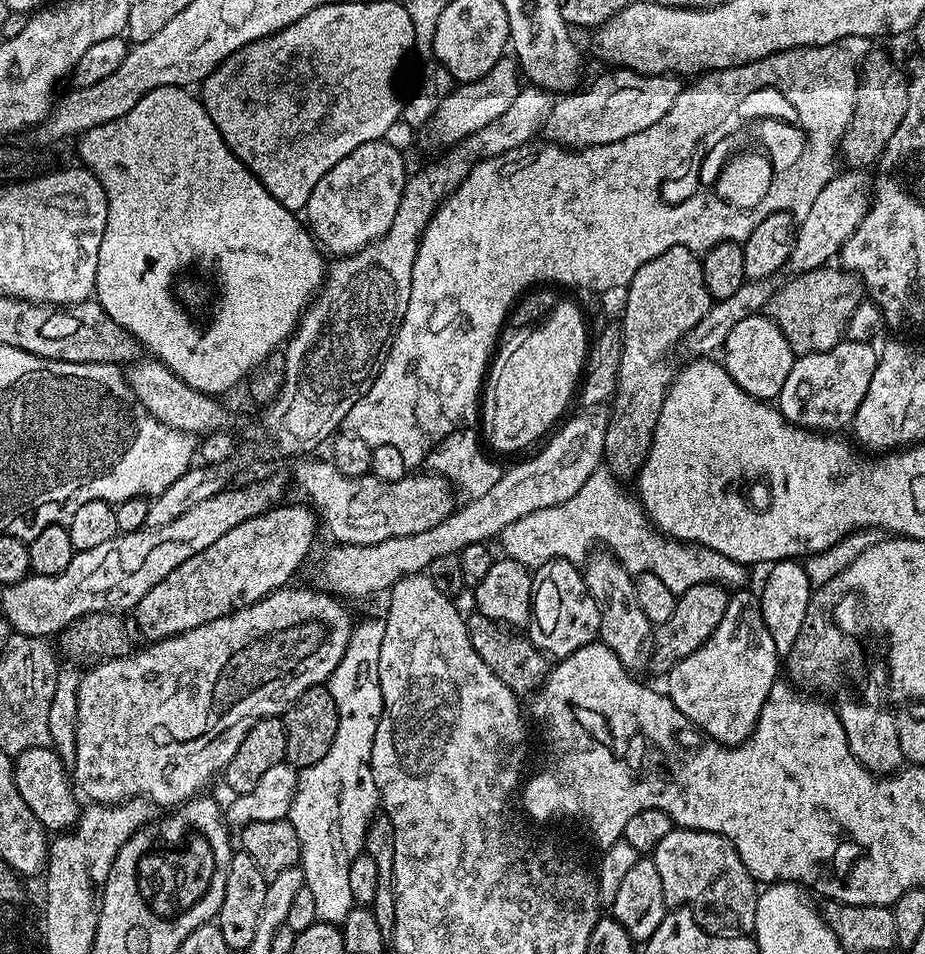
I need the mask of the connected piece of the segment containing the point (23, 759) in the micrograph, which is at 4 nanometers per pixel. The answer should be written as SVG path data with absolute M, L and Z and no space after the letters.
M31 748L18 753L14 758L12 773L18 794L22 794L22 802L30 806L34 818L38 818L42 827L52 834L63 834L71 829L80 817L82 804L76 801L77 789L70 779L69 769L60 761L55 748Z

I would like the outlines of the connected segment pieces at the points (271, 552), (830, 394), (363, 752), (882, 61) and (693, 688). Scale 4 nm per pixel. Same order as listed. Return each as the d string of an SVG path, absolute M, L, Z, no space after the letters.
M277 503L246 522L238 522L234 530L226 530L226 534L206 546L202 554L186 558L182 566L170 570L134 609L136 628L145 636L145 641L165 640L179 632L194 630L285 587L307 558L318 529L315 511L307 503L299 503Z
M845 339L838 346L825 352L810 352L797 355L786 386L778 397L780 412L792 424L825 434L835 433L836 428L851 425L862 398L874 378L877 349L871 343Z
M344 730L338 734L334 734L334 742L330 746L330 750L326 750L326 758L322 758L318 762L314 762L314 766L299 769L296 777L296 793L294 794L294 802L290 806L286 819L292 823L294 830L298 834L300 842L300 862L298 867L304 871L304 886L314 893L314 906L316 907L317 921L341 925L344 923L346 914L354 906L352 895L350 894L350 864L354 862L356 856L361 855L364 850L364 835L368 829L368 823L372 821L373 816L377 815L378 805L380 804L380 791L374 782L374 774L372 773L372 747L374 746L374 731L366 730L366 732L348 732Z
M870 50L860 64L860 85L856 95L856 110L850 122L847 134L840 142L839 155L849 169L868 170L879 161L886 150L890 138L902 120L906 118L908 110L908 78L909 73L900 69L896 60L891 60L884 52Z
M736 590L729 595L728 605L726 606L726 614L722 614L722 622L718 622L718 630L714 630L714 634L710 634L710 638L706 638L706 642L702 646L698 646L698 650L694 650L694 654L690 654L686 658L682 658L682 662L678 662L666 673L668 680L668 688L666 687L666 695L672 699L674 706L678 706L678 710L682 710L682 714L691 722L707 739L717 740L719 744L727 744L735 746L750 738L750 734L756 729L758 722L758 714L762 714L762 706L766 702L766 698L770 694L770 690L778 682L776 676L776 659L778 653L774 646L774 638L770 634L770 630L766 626L766 622L762 618L762 610L760 609L760 597L755 591L744 592L748 590Z

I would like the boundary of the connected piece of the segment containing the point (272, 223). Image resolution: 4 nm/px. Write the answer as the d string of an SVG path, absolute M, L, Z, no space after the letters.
M184 86L155 88L153 92L146 93L133 108L126 110L122 118L114 118L114 122L106 122L83 133L78 140L79 163L96 175L108 199L106 230L102 234L102 246L98 246L95 300L102 306L102 310L106 310L106 314L110 314L110 318L114 318L114 322L118 322L118 326L136 338L141 349L148 351L149 348L152 351L149 353L155 359L189 387L216 398L221 395L219 392L228 392L235 384L243 385L264 363L264 359L277 351L296 331L301 316L324 284L326 256L318 247L312 232L302 223L301 217L286 210L278 198L268 193L260 179L226 146L210 114L206 114L203 103L188 92L191 91Z

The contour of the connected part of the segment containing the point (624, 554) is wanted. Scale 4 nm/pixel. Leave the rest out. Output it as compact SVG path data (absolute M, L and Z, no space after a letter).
M601 466L586 478L582 490L574 494L574 498L566 498L558 506L550 506L538 510L534 514L526 514L526 518L518 518L506 530L501 532L498 543L504 547L503 555L509 560L522 562L529 570L540 568L551 560L568 560L577 566L583 565L593 555L596 543L605 544L607 551L622 562L622 566L630 573L639 574L649 572L662 578L666 586L677 594L683 594L690 590L690 586L699 584L722 584L729 589L736 590L748 580L749 569L743 564L726 558L726 554L718 554L718 550L710 550L701 544L690 544L683 540L669 538L648 519L648 513L644 511L639 499L627 496L623 492L621 481L613 476L611 468Z

